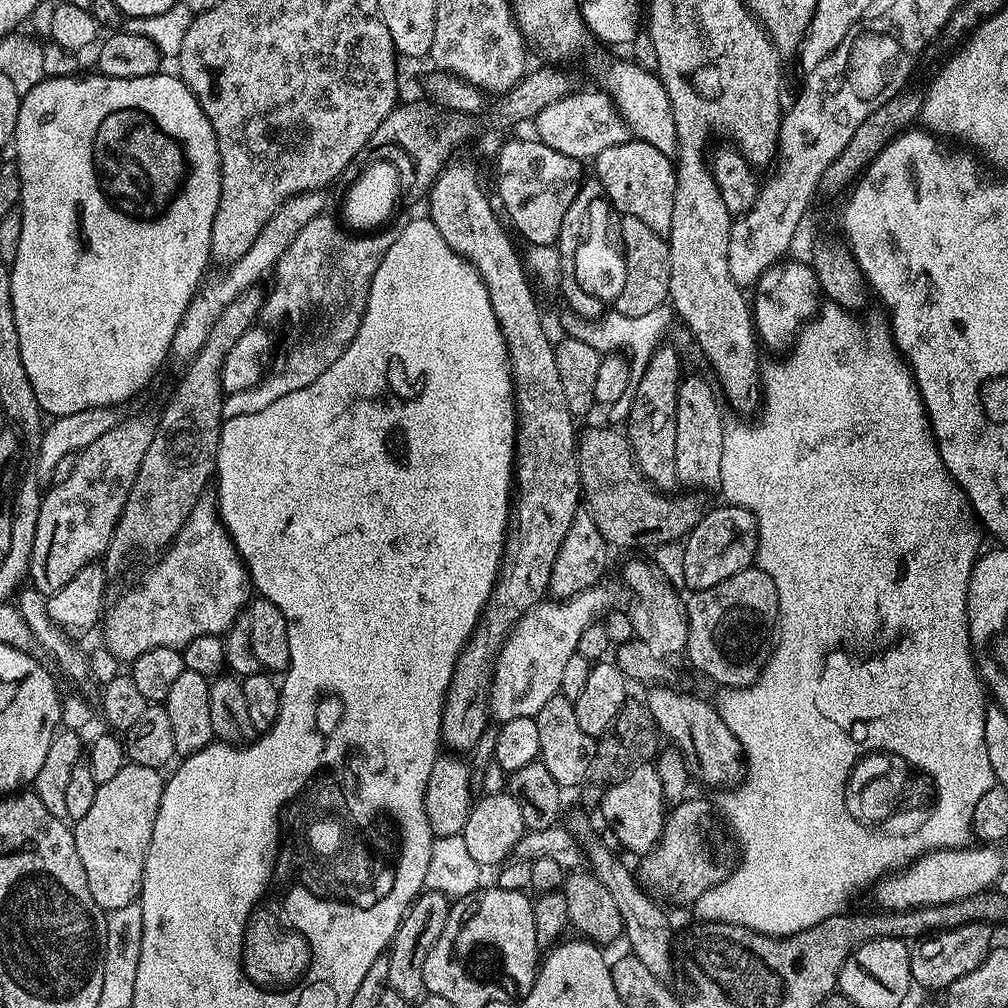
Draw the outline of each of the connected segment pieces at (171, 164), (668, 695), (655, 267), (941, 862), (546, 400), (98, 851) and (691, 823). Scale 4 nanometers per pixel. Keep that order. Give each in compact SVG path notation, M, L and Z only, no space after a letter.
M95 74L96 76L50 76L40 78L29 92L25 91L20 97L20 109L18 110L18 122L16 123L16 134L14 137L14 149L16 148L16 161L14 167L20 176L20 203L18 211L22 222L22 234L18 240L18 254L10 265L10 298L14 306L14 326L18 326L18 347L22 350L22 366L26 366L26 378L30 378L30 386L34 386L34 394L40 403L41 413L55 418L66 414L78 414L87 408L111 408L116 404L124 404L135 392L140 392L144 384L152 380L152 375L164 364L168 351L172 348L172 339L180 328L184 316L189 315L188 307L192 297L197 295L201 287L200 279L204 276L204 267L210 264L212 248L212 227L218 219L220 202L222 199L222 161L220 151L216 145L216 135L202 110L202 106L194 98L191 90L184 85L179 75L164 76L165 74L153 74L151 76L109 76L107 74Z
M672 686L653 687L647 693L646 703L648 709L654 714L660 714L664 704L672 712L680 715L682 723L688 727L688 736L692 739L692 752L696 755L696 764L700 767L700 776L708 784L728 784L724 786L736 786L741 783L746 771L744 752L740 748L738 738L730 734L730 728L722 722L717 707L699 700L696 696L690 696L686 692L675 692Z
M620 216L618 220L618 243L624 254L626 282L622 282L622 294L618 294L618 298L614 301L614 312L618 315L625 315L628 319L642 318L644 314L657 309L668 300L668 291L670 290L668 242L665 237L654 234L654 230L650 230L650 226L646 226L646 222L641 222L633 216Z
M996 846L972 847L939 848L937 852L928 852L924 856L919 856L903 870L889 875L879 885L880 900L884 903L881 905L888 910L929 908L961 900L970 894L989 891L1000 877L1000 873L1005 871L1004 856Z
M452 162L441 168L436 179L432 181L432 187L426 193L427 200L429 212L427 215L432 225L438 230L438 234L446 238L446 246L450 246L450 250L463 256L482 278L488 291L490 306L494 310L496 321L504 335L504 345L508 347L508 363L512 370L514 403L518 415L518 451L514 456L514 490L515 493L517 490L519 494L517 498L515 495L514 507L510 512L510 531L504 541L504 554L496 574L496 582L488 595L488 602L484 606L474 633L477 654L489 659L499 652L500 645L508 637L512 627L530 608L541 603L548 592L550 570L554 564L558 546L562 538L566 536L566 530L570 530L570 522L574 522L582 504L580 471L576 465L578 431L576 432L572 426L574 417L572 411L566 406L562 382L558 379L556 349L553 341L548 341L548 332L540 321L540 308L536 305L531 286L528 285L529 273L526 271L525 261L521 255L519 258L516 254L516 248L508 237L509 229L507 227L504 229L500 225L501 217L498 212L498 217L496 217L487 194L476 182L475 166Z
M125 763L124 768L118 770L114 778L110 778L110 782L97 787L90 810L86 810L86 814L82 814L82 818L75 821L72 834L74 846L78 846L78 858L82 858L82 870L86 870L90 894L94 894L94 902L98 902L98 906L104 909L105 913L118 910L118 906L137 903L140 883L144 877L146 854L154 832L154 818L158 814L164 793L164 781L165 777L159 768Z
M685 798L675 805L667 813L664 821L664 829L658 837L656 844L649 852L643 853L640 864L639 875L648 876L648 884L660 896L669 896L672 900L695 901L697 896L701 896L707 888L711 888L714 883L712 877L712 860L708 857L708 844L704 841L704 836L700 833L700 827L708 820L708 808L700 800Z

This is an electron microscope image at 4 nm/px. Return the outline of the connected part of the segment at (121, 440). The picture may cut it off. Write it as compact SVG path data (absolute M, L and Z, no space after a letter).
M155 415L121 419L110 430L106 430L102 438L94 438L94 442L83 445L79 449L80 456L77 455L74 459L74 470L70 470L70 475L55 481L51 485L53 488L43 493L33 552L29 558L28 575L31 587L45 594L62 590L62 586L66 586L66 582L70 582L70 578L74 578L74 574L82 570L82 566L97 563L101 559L100 555L112 548L112 539L126 506L130 486L134 486L134 478L138 478L138 466L142 466L142 458L146 458L146 450L154 438L156 421Z

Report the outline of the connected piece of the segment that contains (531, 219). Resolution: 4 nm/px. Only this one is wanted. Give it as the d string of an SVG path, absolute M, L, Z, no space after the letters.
M529 138L529 140L505 139L500 150L494 157L496 163L496 192L504 203L503 215L512 219L511 227L521 232L529 245L555 245L562 230L562 218L566 218L566 210L574 202L574 198L581 190L580 180L581 161L570 158L566 154L558 154L558 150L550 150L541 140Z

